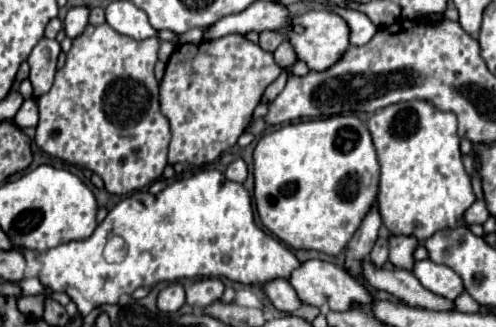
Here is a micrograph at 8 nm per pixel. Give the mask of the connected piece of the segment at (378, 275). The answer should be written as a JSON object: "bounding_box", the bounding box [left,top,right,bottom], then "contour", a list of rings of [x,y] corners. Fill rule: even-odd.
{"bounding_box":[360,259,454,311],"contour":[[[364,259],[360,267],[362,267],[362,277],[366,279],[366,283],[372,289],[392,293],[394,297],[398,297],[406,303],[414,303],[414,307],[426,307],[426,309],[434,309],[434,311],[454,309],[452,301],[436,297],[428,289],[424,289],[412,271],[406,271],[406,269],[388,271],[388,269],[376,267],[370,259]]]}

